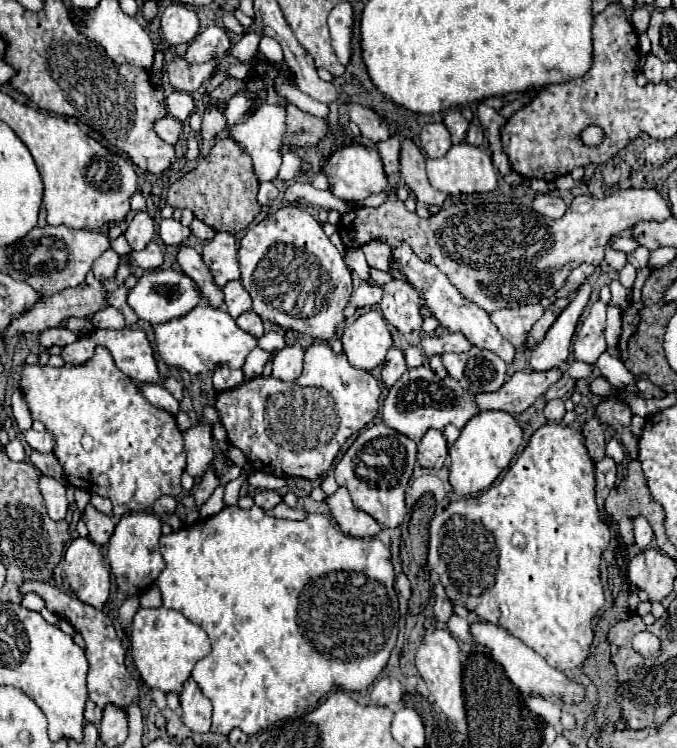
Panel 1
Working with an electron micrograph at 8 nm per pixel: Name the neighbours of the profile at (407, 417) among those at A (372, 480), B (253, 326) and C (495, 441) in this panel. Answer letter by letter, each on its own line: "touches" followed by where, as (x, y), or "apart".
A: touches (399, 432)
B: apart
C: touches (469, 420)

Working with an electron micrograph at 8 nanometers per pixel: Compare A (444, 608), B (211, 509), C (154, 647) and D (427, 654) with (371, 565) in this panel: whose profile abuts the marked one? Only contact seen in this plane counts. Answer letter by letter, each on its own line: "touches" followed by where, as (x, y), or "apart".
A: apart
B: touches (215, 514)
C: touches (199, 627)
D: apart

